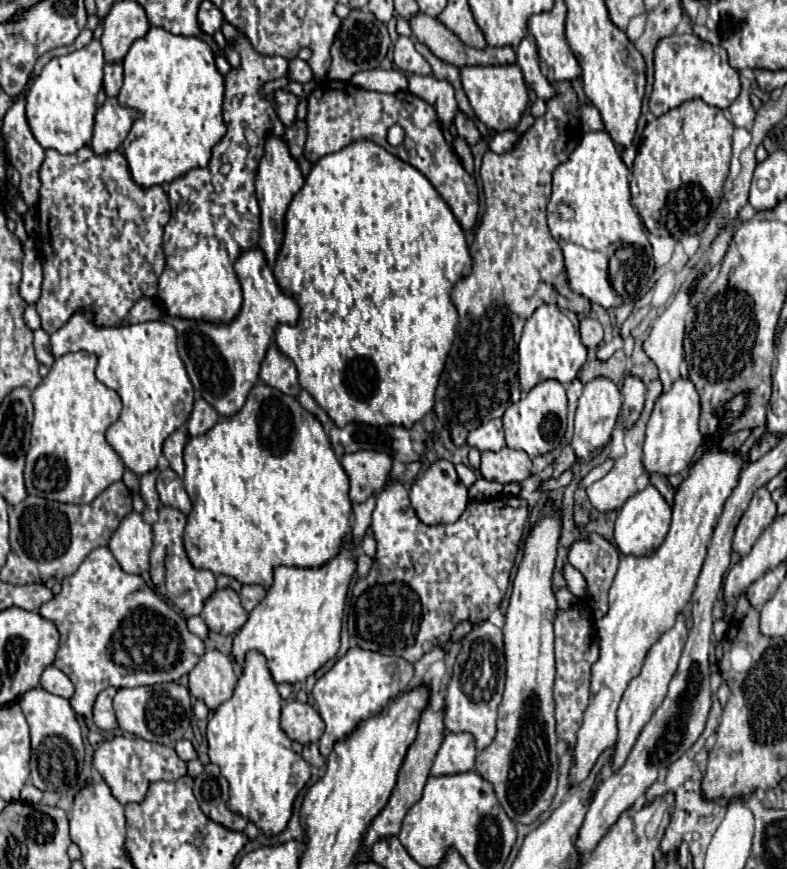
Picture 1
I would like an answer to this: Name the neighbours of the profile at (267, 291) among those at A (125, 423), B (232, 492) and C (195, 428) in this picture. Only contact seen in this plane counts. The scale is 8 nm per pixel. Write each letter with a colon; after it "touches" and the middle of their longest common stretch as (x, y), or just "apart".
A: touches (182, 359)
B: touches (244, 402)
C: touches (211, 405)

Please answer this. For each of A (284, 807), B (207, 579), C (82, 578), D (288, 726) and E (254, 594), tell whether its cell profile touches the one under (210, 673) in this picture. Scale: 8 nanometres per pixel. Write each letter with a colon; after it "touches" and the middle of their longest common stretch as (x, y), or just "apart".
A: touches (231, 694)
B: apart
C: touches (196, 663)
D: apart
E: apart

